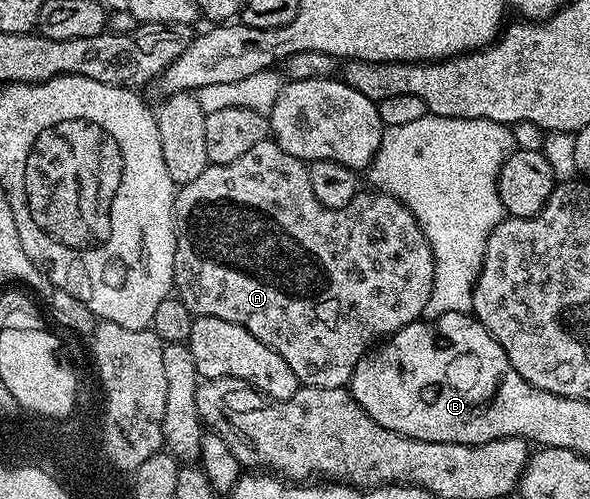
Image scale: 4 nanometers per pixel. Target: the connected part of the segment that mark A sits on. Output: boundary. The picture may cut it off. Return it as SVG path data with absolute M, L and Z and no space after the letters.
M273 138L260 141L260 145L252 145L248 153L242 154L237 161L228 165L206 167L200 177L181 184L174 197L174 291L177 298L188 305L191 315L195 317L220 317L220 321L232 321L248 329L248 333L252 333L256 341L268 345L268 349L280 353L280 357L288 361L288 369L296 373L301 386L320 389L346 387L363 355L379 341L394 335L409 323L419 322L426 315L428 297L432 297L434 258L428 245L428 237L424 237L416 217L406 208L405 203L385 191L370 190L363 190L351 203L344 205L344 209L322 207L320 201L316 201L316 193L312 193L309 166L303 160L292 157L292 153L284 153L284 149L280 149Z

